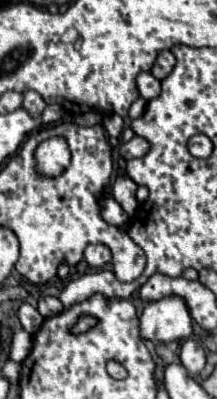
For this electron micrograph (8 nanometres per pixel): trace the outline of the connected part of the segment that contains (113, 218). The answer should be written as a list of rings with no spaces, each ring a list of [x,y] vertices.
[[[107,188],[107,196],[103,198],[103,212],[101,212],[101,216],[103,216],[103,220],[105,222],[109,222],[111,226],[123,226],[123,224],[127,224],[129,222],[129,216],[127,216],[127,212],[109,196],[109,188]]]

